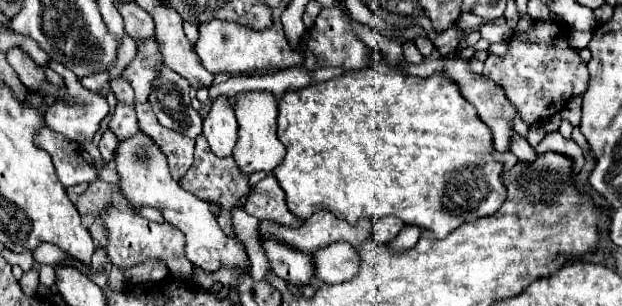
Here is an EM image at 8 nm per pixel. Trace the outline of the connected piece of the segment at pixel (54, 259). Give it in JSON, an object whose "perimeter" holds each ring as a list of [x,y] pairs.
{"perimeter":[[[42,243],[33,251],[33,258],[40,264],[55,265],[64,259],[77,262],[75,259],[66,255],[59,247],[51,243]]]}

